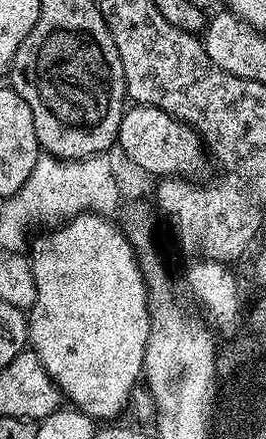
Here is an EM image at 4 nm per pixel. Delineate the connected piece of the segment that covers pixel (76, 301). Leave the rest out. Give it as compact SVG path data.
M79 213L58 227L48 228L51 230L35 242L32 240L29 252L33 279L37 283L37 299L27 319L30 352L39 356L60 394L92 419L115 417L128 408L131 394L143 377L145 347L151 330L147 284L139 258L126 232L111 220L102 213Z

